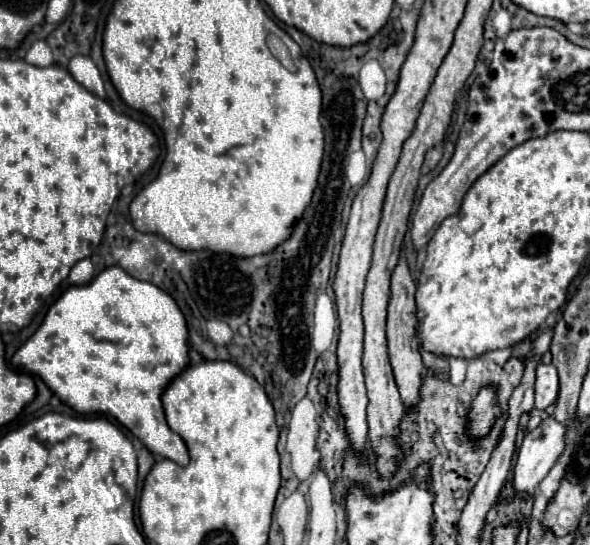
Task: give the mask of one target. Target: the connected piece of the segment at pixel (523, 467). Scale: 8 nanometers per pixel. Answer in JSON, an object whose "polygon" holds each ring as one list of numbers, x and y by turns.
{"polygon":[[549,417,537,429,525,435,515,463,515,491,533,495,535,487,559,461,559,455,565,449,567,431,569,427,565,423,559,423,555,417]]}

